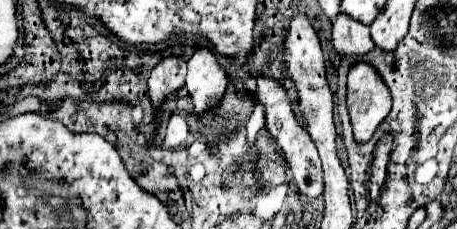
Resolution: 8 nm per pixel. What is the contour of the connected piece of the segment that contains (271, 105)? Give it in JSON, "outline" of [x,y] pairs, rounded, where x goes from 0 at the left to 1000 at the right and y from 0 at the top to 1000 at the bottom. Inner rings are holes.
{"outline":[[[565,328],[565,397],[560,397],[565,441],[578,459],[582,485],[582,555],[595,581],[595,598],[613,624],[621,677],[635,703],[635,747],[643,764],[643,799],[652,808],[652,834],[661,852],[665,878],[687,878],[705,825],[709,825],[709,790],[705,790],[705,712],[696,686],[696,651],[687,633],[687,616],[678,616],[678,590],[665,572],[665,555],[656,546],[639,441],[630,424],[626,380],[613,354],[600,354],[582,328]]]}

